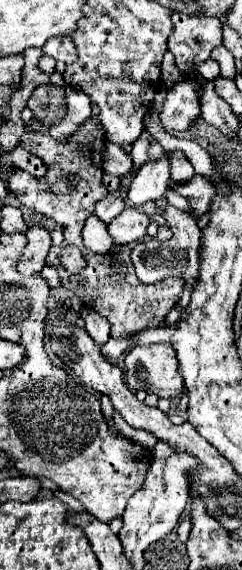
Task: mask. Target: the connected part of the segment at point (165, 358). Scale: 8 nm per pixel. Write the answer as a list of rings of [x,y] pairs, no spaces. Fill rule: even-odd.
[[[164,343],[132,347],[126,353],[124,383],[144,393],[154,393],[164,399],[180,397],[184,391],[184,379],[178,371],[178,359],[174,347]]]

